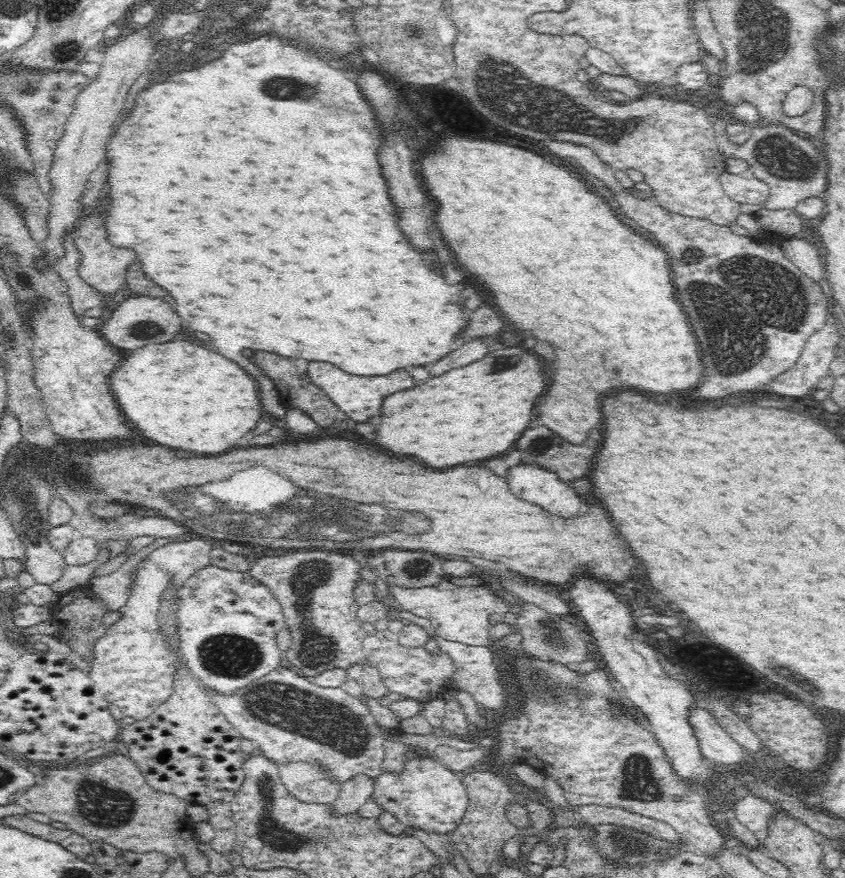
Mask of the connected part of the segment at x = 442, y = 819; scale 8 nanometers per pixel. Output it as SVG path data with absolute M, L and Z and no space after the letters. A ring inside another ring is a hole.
M431 757L408 759L400 774L384 773L374 779L374 801L392 813L400 822L446 837L458 829L463 819L469 796L459 774Z

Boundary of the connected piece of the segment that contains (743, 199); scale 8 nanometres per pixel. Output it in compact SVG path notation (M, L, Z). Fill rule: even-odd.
M724 170L718 174L724 194L738 204L762 205L768 198L769 186L759 178L742 178Z

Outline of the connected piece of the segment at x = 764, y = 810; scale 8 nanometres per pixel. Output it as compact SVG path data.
M744 794L734 804L734 818L760 840L767 835L767 822L775 808L766 799Z

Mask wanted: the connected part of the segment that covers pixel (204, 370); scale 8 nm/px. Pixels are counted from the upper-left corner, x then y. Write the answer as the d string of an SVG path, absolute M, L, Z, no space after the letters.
M172 340L166 344L166 348L158 348L154 344L140 346L122 360L110 378L110 386L120 410L142 432L146 432L148 438L164 446L184 448L198 454L216 454L228 450L238 438L250 432L262 416L256 382L246 374L246 370L242 370L236 362L188 340Z

